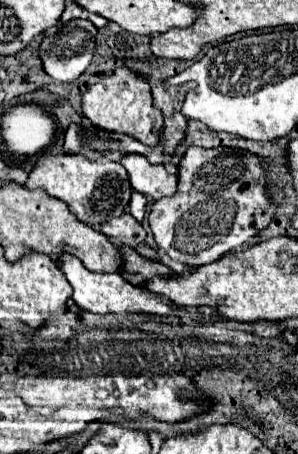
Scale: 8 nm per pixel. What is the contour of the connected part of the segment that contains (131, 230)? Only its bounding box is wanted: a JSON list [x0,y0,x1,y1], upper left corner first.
[101,214,145,248]

